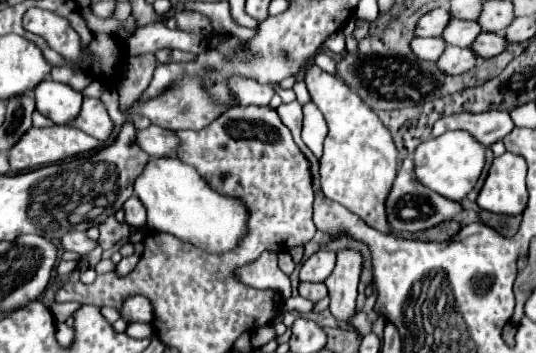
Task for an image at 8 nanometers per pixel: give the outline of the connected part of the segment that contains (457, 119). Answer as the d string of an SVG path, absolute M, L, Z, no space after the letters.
M490 110L482 114L462 112L454 116L444 116L442 124L438 124L438 128L432 128L432 136L440 136L448 130L466 130L476 140L480 140L484 146L490 148L494 142L510 134L512 128L514 128L514 122L508 112L500 112L500 110Z

